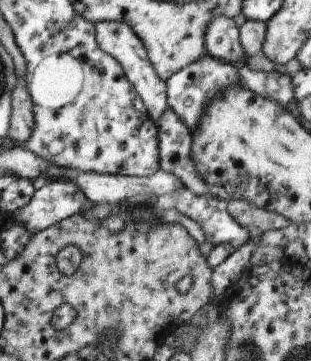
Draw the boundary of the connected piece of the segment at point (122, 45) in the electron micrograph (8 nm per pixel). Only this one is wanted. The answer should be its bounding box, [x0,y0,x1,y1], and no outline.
[93,21,167,124]

